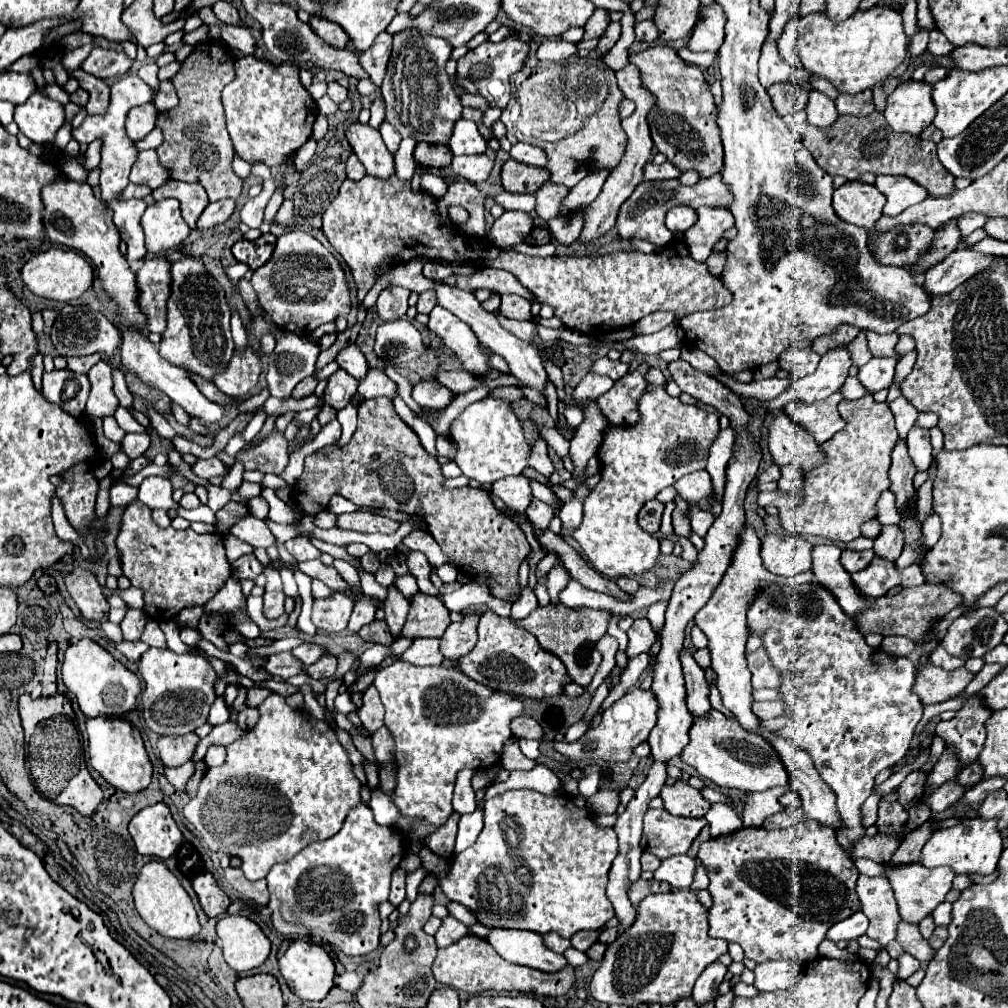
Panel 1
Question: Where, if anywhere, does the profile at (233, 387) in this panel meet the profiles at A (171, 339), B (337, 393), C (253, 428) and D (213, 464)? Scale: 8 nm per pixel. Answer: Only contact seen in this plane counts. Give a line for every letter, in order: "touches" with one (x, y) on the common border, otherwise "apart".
A: touches (224, 368)
B: apart
C: apart
D: apart

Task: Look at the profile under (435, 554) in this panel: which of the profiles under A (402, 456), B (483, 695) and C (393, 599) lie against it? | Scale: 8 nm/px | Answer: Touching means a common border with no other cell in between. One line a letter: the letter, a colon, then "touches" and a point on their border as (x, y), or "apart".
A: touches (440, 546)
B: apart
C: apart

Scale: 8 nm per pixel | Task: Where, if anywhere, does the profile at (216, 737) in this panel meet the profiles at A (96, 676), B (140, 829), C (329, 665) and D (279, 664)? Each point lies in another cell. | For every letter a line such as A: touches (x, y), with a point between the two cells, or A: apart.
A: apart
B: apart
C: apart
D: apart

